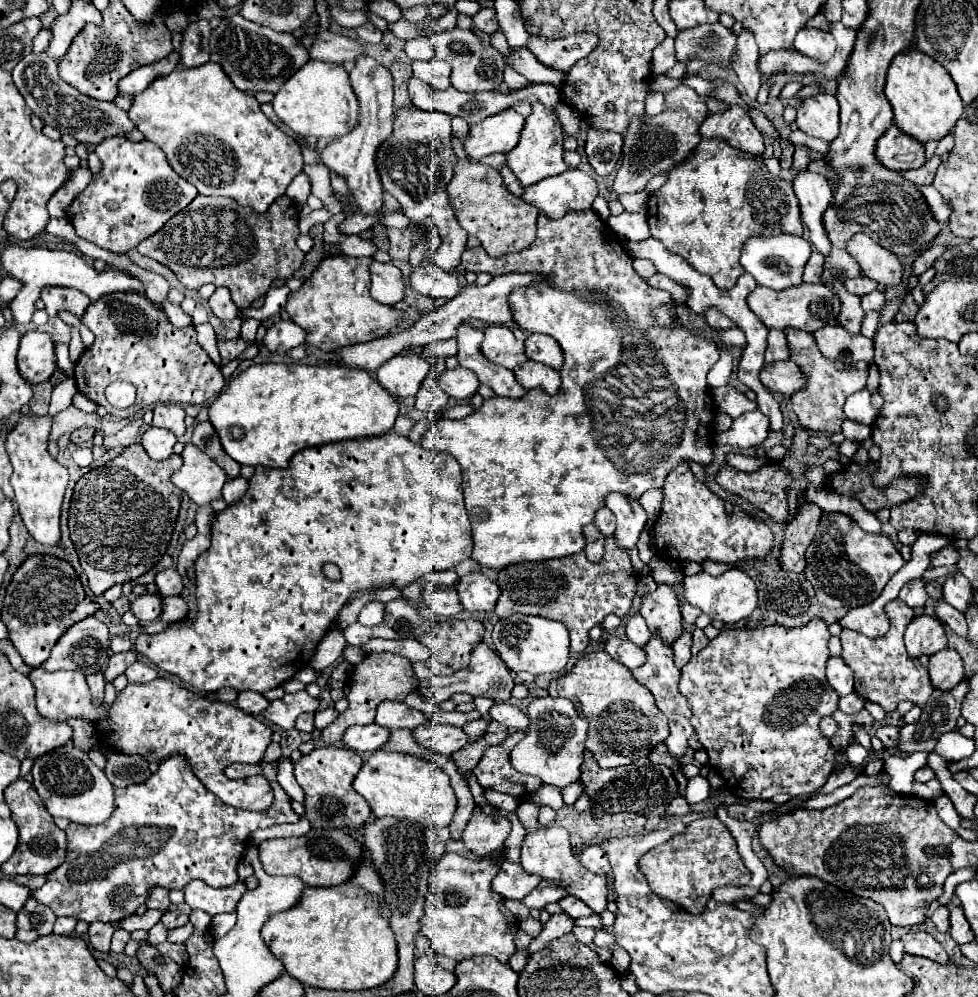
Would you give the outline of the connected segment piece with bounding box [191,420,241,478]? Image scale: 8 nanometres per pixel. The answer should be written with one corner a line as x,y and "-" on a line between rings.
209,420
205,422
199,422
193,430
193,438
191,442
203,450
207,456
211,456
225,472
229,478
237,478
239,476
239,470
241,470
241,464
235,464
235,460
231,460
231,456
227,456
223,452
223,446
219,444
219,436
215,436
215,428
211,428

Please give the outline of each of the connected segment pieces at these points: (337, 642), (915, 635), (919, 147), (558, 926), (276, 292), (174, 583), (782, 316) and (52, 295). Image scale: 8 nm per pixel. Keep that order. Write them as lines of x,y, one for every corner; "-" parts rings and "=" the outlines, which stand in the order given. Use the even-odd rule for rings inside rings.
331,628
329,634
325,634
325,640
321,640
321,644
315,652
315,658
311,660
313,662
311,666
319,672
333,666
343,656
345,646
347,646
347,642
343,638
343,630
341,628
=
923,614
907,626
905,646
907,646
907,652
915,658
919,658
923,654
931,656
931,654
947,648
945,626
935,616
=
895,124
879,138
875,154
883,166
899,172
921,168
927,162
925,146
917,140
911,140
911,136
907,136
905,132
899,132
-
911,156
915,156
915,160
911,160
=
565,912
551,914
551,920
543,926
543,932
531,942
525,952
530,957
533,953
539,951
539,948
543,948
549,940
571,934
573,930
575,930
575,920
571,920
571,916
567,916
=
287,286
271,287
266,294
265,303
261,308
250,307
241,310
241,315
239,312
238,316
241,317
244,315
247,318
253,318
258,321
268,319
271,316
279,314
284,309
289,294
290,290
=
175,566
165,568
161,572
157,572
155,584
159,586
161,596
173,596
173,594
181,594
183,584
179,582
179,570
=
797,284
795,288
785,290
769,290
763,286
757,286
749,298
749,308
755,312
755,316
767,326
767,328
795,328
805,332
815,332
825,326
835,324
839,312
841,312
841,300
839,296
827,286
827,284
=
58,286
43,288
41,300
45,302
45,312
49,316
57,316
59,310
69,310
77,318
81,318
85,314
85,308
91,304
91,300
83,296
83,292
75,292
75,288

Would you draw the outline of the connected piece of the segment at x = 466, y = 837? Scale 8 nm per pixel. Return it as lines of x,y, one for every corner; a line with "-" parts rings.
483,812
473,814
463,832
463,844
473,856
485,858
503,848
503,842
509,836
509,832
511,822
507,818
487,816

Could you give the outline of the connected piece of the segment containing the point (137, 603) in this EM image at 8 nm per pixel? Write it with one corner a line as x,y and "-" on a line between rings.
153,594
137,596
131,602
131,608
129,610
135,614
135,618
139,620
139,624
153,622
161,614
161,598
159,596
153,596

